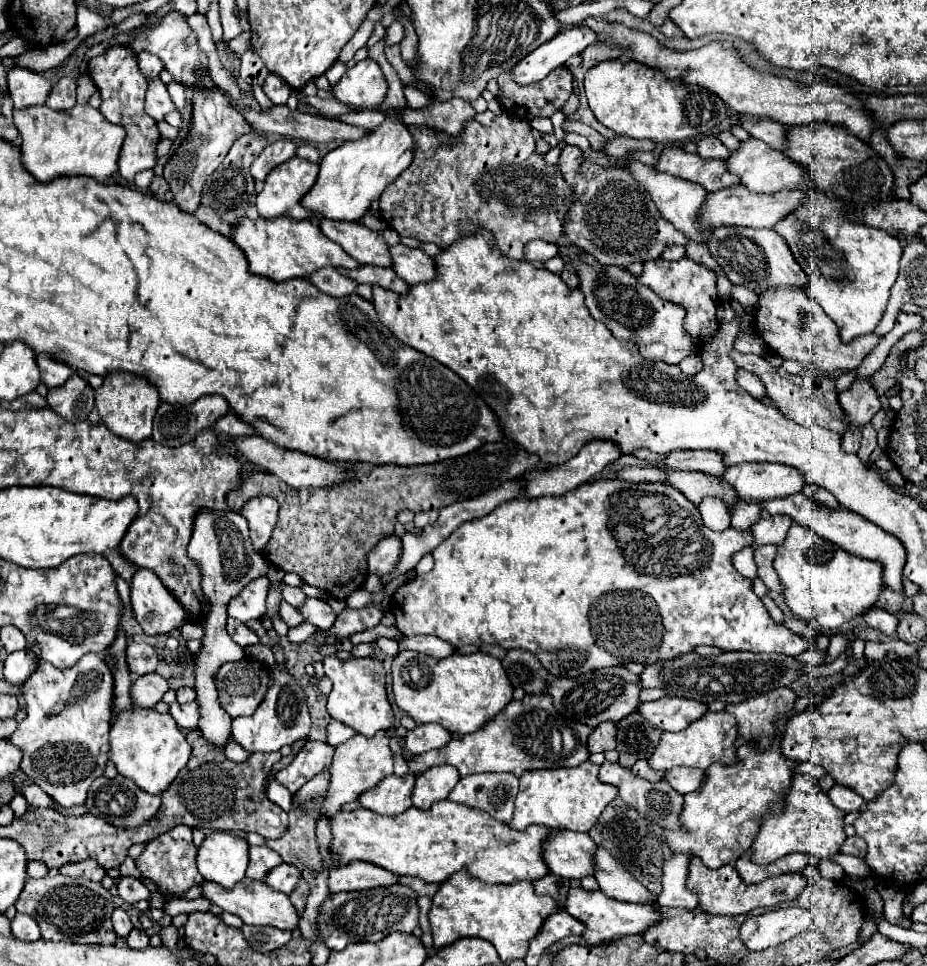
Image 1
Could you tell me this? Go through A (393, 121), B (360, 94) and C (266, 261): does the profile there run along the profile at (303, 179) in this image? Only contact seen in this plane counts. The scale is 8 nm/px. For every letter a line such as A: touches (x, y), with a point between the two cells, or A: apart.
A: touches (308, 191)
B: apart
C: touches (289, 215)

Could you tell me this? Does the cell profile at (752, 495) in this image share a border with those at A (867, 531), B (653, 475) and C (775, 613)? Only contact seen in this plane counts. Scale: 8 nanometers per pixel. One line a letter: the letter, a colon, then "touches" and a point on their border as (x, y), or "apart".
A: touches (779, 497)
B: apart
C: apart

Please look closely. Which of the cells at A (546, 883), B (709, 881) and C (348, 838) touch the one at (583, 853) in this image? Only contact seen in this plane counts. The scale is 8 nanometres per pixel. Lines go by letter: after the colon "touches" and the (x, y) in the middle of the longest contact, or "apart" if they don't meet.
A: touches (559, 876)
B: apart
C: touches (541, 850)

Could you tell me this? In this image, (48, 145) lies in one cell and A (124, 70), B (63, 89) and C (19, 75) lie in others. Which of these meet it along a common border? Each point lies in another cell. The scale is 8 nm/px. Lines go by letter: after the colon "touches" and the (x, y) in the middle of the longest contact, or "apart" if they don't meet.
A: touches (122, 139)
B: touches (59, 109)
C: touches (29, 106)

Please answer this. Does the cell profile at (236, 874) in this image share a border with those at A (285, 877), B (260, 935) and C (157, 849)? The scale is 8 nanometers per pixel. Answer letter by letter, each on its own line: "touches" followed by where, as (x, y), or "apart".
A: apart
B: apart
C: touches (196, 864)

